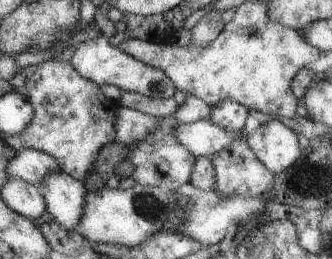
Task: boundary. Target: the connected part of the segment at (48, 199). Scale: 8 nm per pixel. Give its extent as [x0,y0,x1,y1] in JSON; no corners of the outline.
[39,170,88,230]

